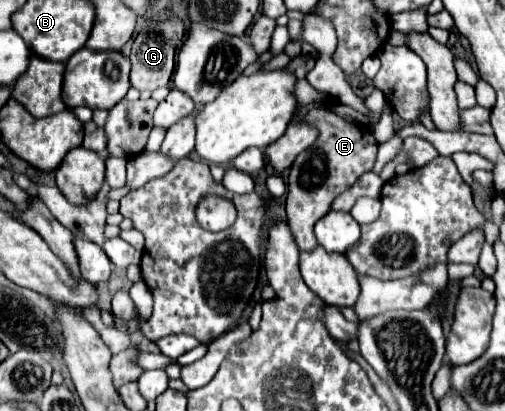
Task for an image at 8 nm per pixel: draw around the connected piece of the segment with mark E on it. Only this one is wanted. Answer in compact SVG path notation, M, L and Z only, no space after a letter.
M316 106L308 110L304 122L318 130L316 142L298 154L290 168L288 176L288 194L286 194L286 220L292 228L292 234L300 250L312 250L318 246L314 236L314 224L328 214L334 198L346 192L364 172L370 172L376 160L378 142L372 136L370 126L354 124L330 112L326 106Z

